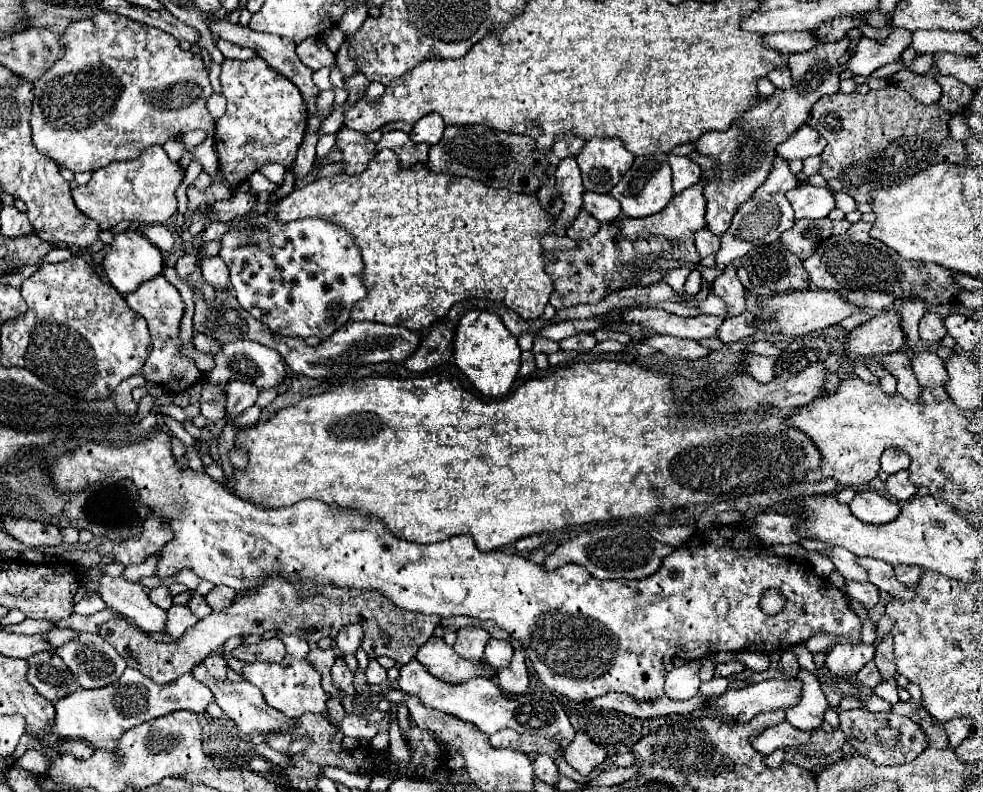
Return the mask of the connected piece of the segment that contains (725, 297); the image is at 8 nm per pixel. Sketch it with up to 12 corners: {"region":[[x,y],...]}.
{"region":[[732,265],[712,283],[728,317],[746,311],[744,287]]}

